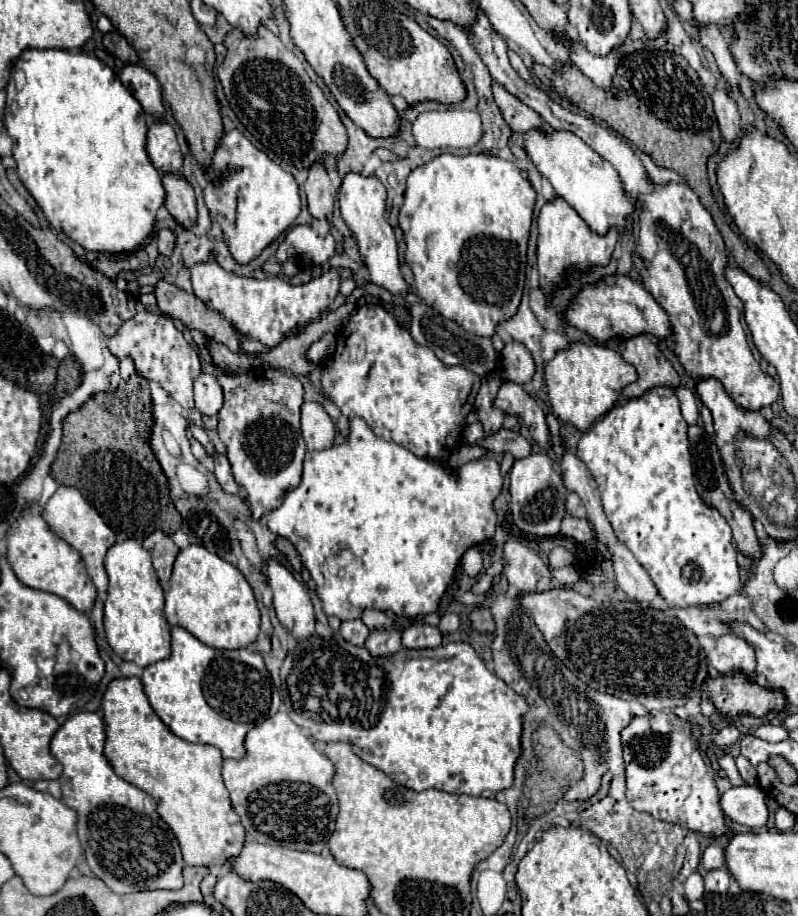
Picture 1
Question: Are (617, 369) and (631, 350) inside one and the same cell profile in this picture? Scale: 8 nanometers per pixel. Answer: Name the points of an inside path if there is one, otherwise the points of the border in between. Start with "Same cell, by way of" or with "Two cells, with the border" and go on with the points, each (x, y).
Two cells, with the border (618, 349), (624, 361), (629, 361), (629, 364), (636, 368), (638, 374), (636, 382), (623, 388), (621, 392), (622, 398)

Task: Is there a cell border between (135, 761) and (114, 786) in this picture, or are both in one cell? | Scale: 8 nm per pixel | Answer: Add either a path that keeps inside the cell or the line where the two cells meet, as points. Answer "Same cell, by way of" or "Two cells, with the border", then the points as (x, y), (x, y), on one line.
Two cells, with the border (105, 736), (103, 754), (105, 754), (105, 758), (113, 767), (113, 770), (123, 780), (147, 792), (154, 801)

